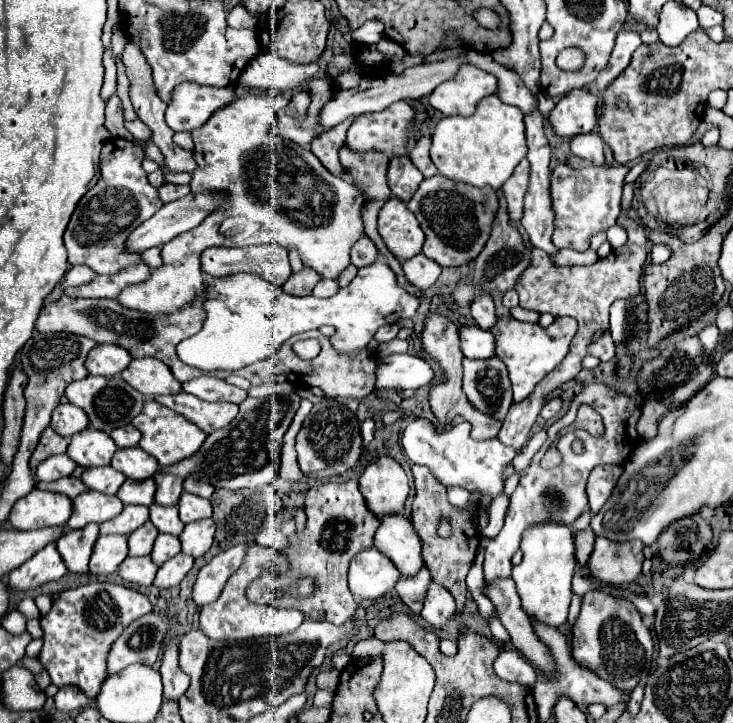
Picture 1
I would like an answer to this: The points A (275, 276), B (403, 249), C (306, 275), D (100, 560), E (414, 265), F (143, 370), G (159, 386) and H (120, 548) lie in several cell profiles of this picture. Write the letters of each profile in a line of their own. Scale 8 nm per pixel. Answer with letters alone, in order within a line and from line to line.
A
B
C
D H
E
F G

